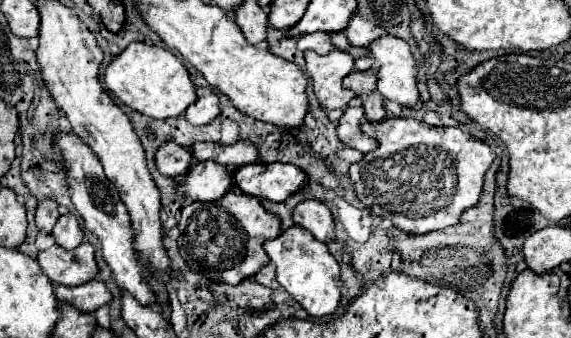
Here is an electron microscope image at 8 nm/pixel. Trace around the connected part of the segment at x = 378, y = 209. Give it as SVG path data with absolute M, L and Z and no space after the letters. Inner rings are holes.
M362 106L346 108L338 122L338 138L348 148L360 150L364 154L368 152L362 162L350 168L350 180L354 184L358 198L370 210L374 210L376 216L390 218L394 226L402 228L408 234L426 234L426 232L434 232L434 230L442 230L446 226L458 224L462 212L478 204L482 188L484 188L484 176L492 160L496 158L496 154L490 150L486 142L476 140L474 136L470 136L468 132L460 128L434 128L414 118L386 118L374 126L372 136L380 142L380 148L378 148L378 142L360 130L362 116L364 116Z

